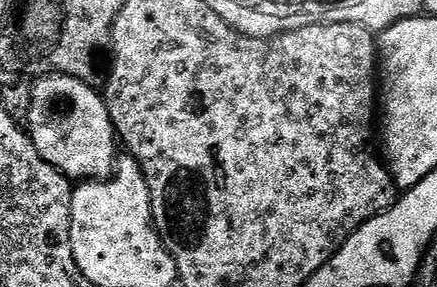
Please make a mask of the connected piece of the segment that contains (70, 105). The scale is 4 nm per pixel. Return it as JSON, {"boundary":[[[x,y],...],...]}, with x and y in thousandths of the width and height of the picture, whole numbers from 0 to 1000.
{"boundary":[[[144,258],[92,268],[76,293],[76,348],[66,359],[62,446],[80,519],[98,554],[130,585],[140,610],[156,613],[160,631],[245,627],[259,610],[272,554],[272,477],[268,456],[259,449],[238,331],[215,296]]]}

